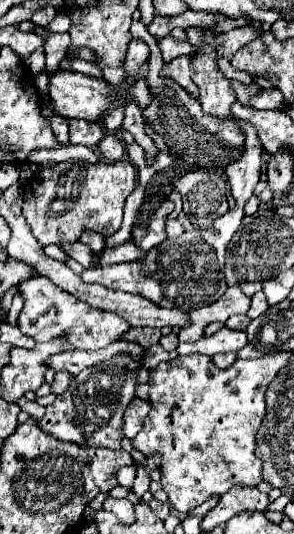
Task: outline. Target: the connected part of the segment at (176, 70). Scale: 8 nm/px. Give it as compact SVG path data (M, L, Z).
M177 57L177 59L173 59L173 61L163 69L163 75L173 77L183 89L189 91L189 95L199 97L199 89L195 87L195 83L193 83L193 79L191 79L191 57Z

